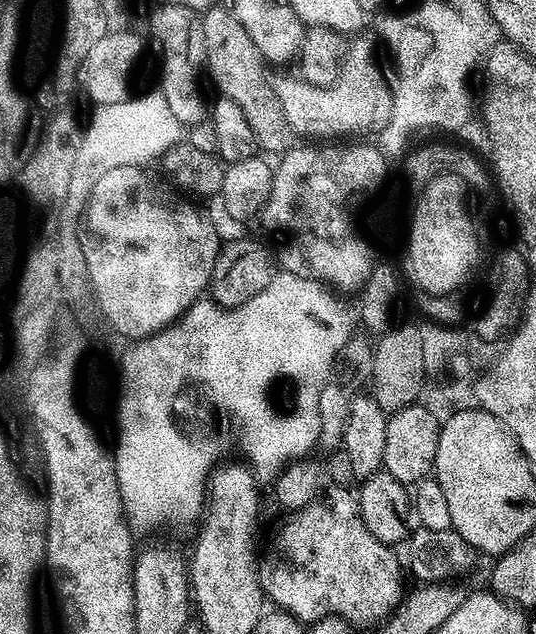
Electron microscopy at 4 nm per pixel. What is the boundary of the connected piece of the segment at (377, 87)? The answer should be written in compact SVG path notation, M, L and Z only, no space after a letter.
M358 37L348 45L346 60L337 80L331 85L309 84L300 75L285 74L279 68L270 69L267 82L284 109L292 131L309 140L341 140L343 136L365 136L382 133L392 118L392 94L386 75L382 74L376 60L372 42Z

